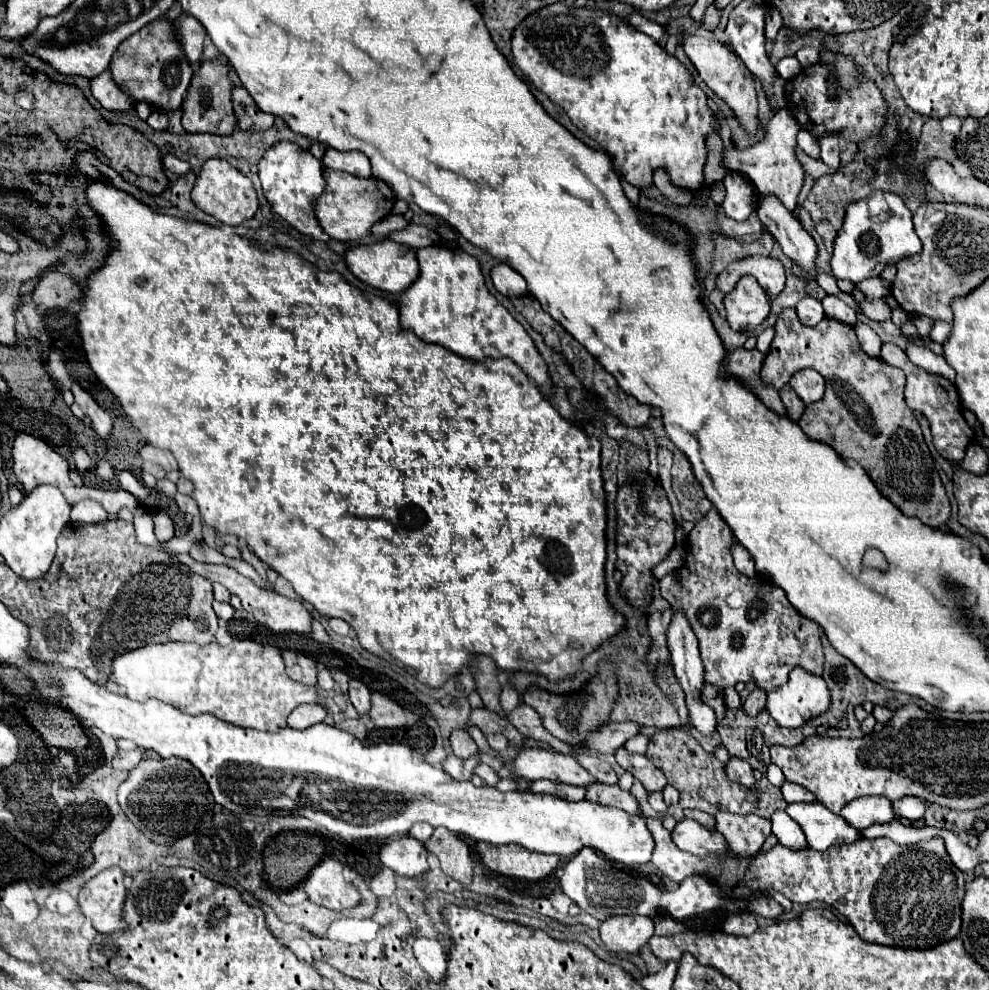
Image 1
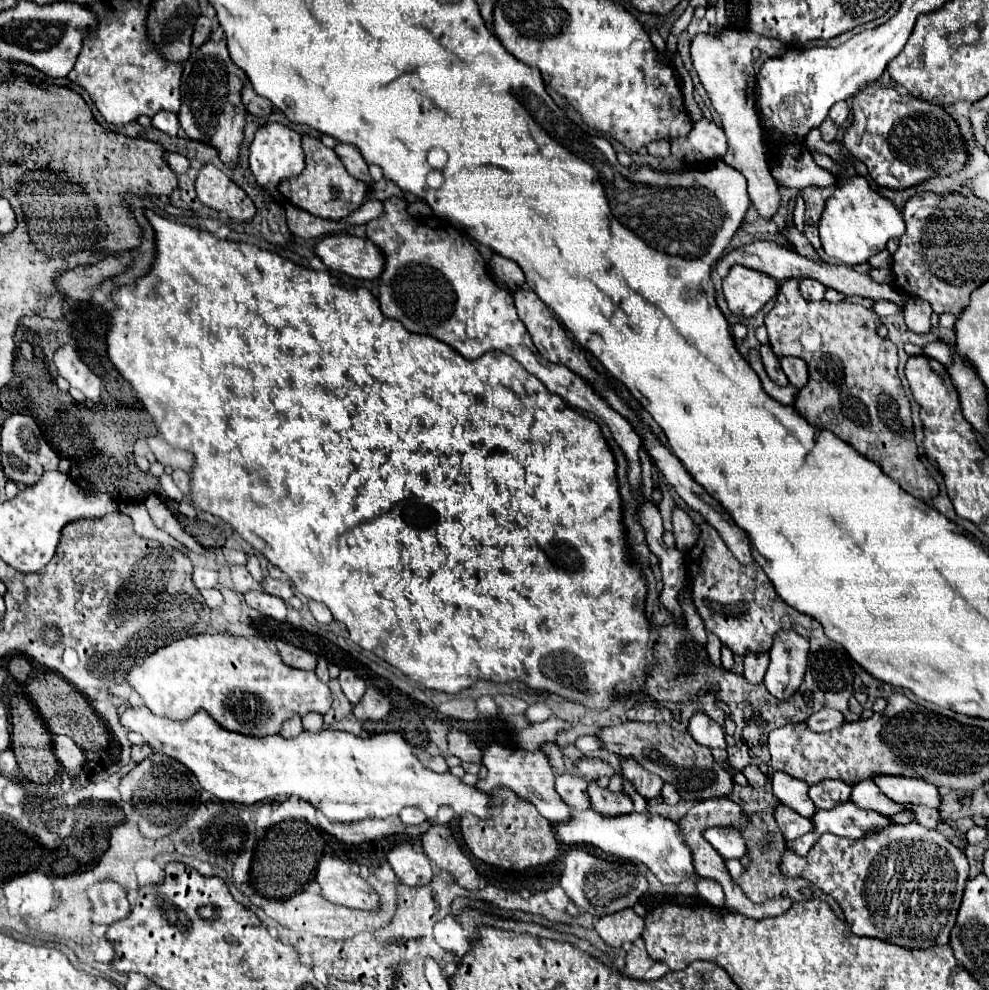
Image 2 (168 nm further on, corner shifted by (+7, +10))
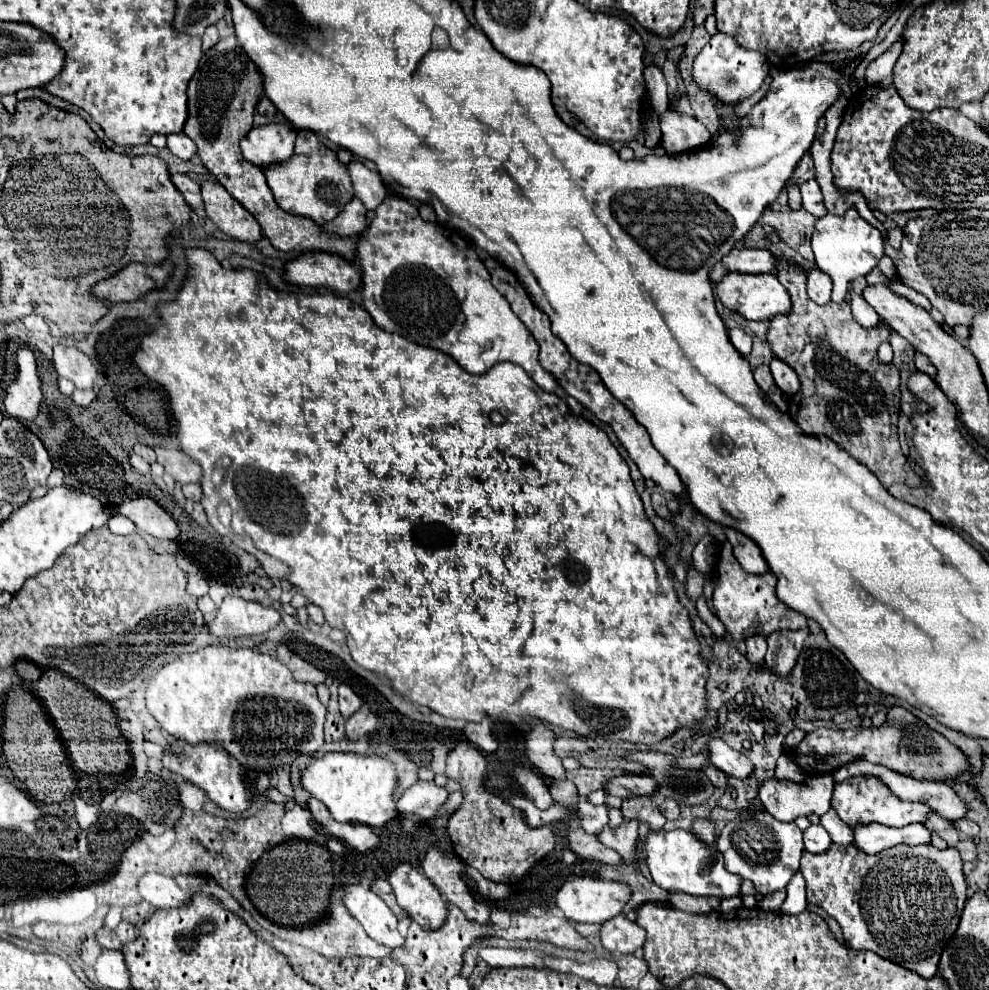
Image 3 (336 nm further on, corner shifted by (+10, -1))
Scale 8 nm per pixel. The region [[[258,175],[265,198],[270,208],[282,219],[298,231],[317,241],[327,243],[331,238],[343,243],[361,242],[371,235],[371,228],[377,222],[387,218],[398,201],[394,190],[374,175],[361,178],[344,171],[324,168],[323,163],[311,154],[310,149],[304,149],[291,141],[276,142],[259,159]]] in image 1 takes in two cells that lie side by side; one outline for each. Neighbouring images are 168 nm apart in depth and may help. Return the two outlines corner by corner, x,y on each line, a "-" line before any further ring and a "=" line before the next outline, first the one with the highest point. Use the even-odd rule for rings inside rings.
291,141
276,142
259,159
258,175
262,184
265,198
269,201
270,208
282,219
298,231
301,236
306,235
317,241
327,243
330,236
323,231
317,216
314,203
319,195
325,191
326,180
324,166
318,158
311,154
310,149
304,149
=
324,169
325,191
314,203
315,215
319,225
330,239
343,243
361,242
371,235
371,228
377,222
387,218
398,201
394,190
374,175
361,178
344,171

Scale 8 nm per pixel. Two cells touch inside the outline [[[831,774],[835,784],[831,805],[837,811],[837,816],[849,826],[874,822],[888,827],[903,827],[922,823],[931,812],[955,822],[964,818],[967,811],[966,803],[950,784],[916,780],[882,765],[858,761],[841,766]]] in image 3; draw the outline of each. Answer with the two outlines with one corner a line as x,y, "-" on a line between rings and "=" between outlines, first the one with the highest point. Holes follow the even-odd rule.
858,761
849,763
848,766
841,766
831,774
834,784
845,783
845,781
856,779
860,776
874,777
874,779
878,779
884,787
887,787
895,797
898,797
902,801
923,803
926,807
932,809
932,812
938,813
945,819
950,819
951,822
955,822
956,819
964,818
967,811
966,803
959,798
955,791
953,791
954,789
952,789
950,784
916,780
909,775
897,774
895,771
889,770
888,767
882,765
=
860,776
856,779
835,784
831,805
837,811
837,816
849,826
859,823
882,823
888,827
903,827
911,823
922,823
932,809
923,803
902,801
895,797
887,787
874,777

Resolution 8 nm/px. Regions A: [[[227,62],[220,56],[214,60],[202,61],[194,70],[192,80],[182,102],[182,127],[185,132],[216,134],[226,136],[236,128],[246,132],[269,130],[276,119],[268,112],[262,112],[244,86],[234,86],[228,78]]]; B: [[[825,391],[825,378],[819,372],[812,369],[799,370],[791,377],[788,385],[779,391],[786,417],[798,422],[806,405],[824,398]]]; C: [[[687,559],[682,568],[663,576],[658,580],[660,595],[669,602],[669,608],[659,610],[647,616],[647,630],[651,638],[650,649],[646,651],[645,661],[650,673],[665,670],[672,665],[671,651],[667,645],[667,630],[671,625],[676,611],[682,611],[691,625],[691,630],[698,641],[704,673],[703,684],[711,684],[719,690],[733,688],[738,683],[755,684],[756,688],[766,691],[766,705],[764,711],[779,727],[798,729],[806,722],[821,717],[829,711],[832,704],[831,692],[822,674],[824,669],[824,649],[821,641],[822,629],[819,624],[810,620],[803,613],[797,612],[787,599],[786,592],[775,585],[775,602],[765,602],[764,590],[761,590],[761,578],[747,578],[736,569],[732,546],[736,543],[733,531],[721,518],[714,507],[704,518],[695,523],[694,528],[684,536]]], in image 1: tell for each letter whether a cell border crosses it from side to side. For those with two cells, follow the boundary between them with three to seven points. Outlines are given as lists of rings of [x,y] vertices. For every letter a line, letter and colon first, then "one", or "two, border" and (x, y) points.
A: two, border (234, 86), (230, 90), (230, 104), (237, 127)
B: two, border (789, 384), (789, 387), (806, 404)
C: two, border (821, 677), (806, 671), (801, 666), (796, 666), (787, 675), (785, 682), (766, 693)

